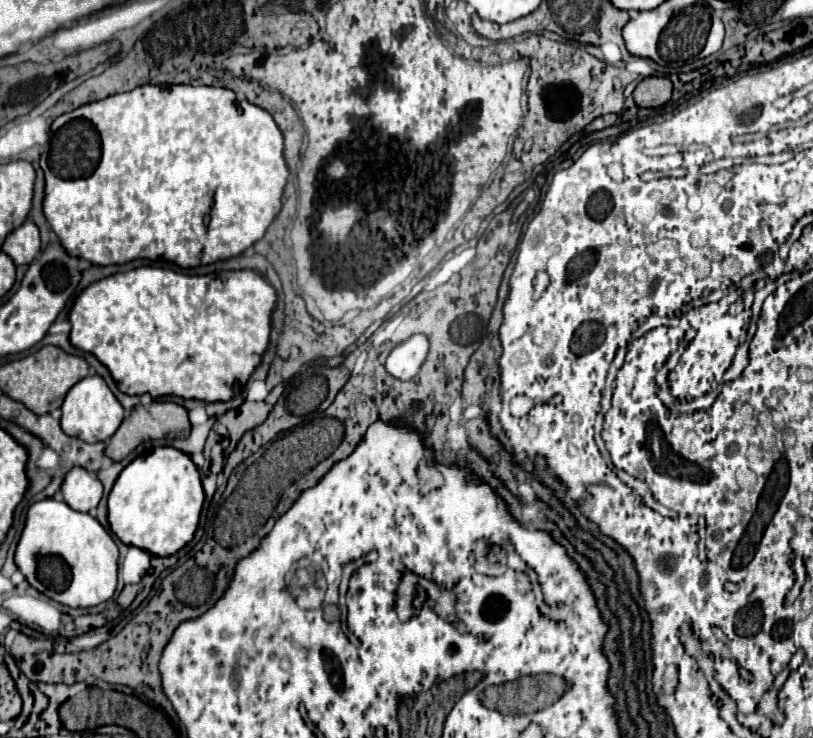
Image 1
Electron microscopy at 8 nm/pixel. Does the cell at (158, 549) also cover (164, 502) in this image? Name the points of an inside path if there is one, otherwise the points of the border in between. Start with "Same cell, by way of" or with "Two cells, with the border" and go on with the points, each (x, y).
Same cell, by way of (158, 525)

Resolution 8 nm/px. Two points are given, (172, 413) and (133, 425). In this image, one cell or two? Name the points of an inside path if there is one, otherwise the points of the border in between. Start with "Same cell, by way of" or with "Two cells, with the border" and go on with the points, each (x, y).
Same cell, by way of (154, 424)

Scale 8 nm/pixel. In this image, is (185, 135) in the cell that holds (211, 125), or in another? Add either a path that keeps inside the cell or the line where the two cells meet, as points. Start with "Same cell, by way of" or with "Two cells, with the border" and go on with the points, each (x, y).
Same cell, by way of (197, 129)

